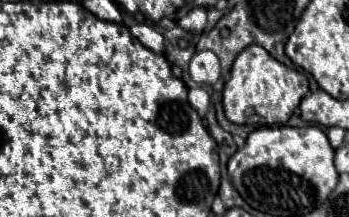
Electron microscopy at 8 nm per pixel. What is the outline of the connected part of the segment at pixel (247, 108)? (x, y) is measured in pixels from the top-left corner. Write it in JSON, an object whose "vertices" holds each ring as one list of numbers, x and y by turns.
{"vertices":[[259,44,247,46,233,62,231,78,223,90,223,108,227,120,251,126,281,126,287,124,301,98,309,92,309,80,303,72,287,68,263,50]]}

